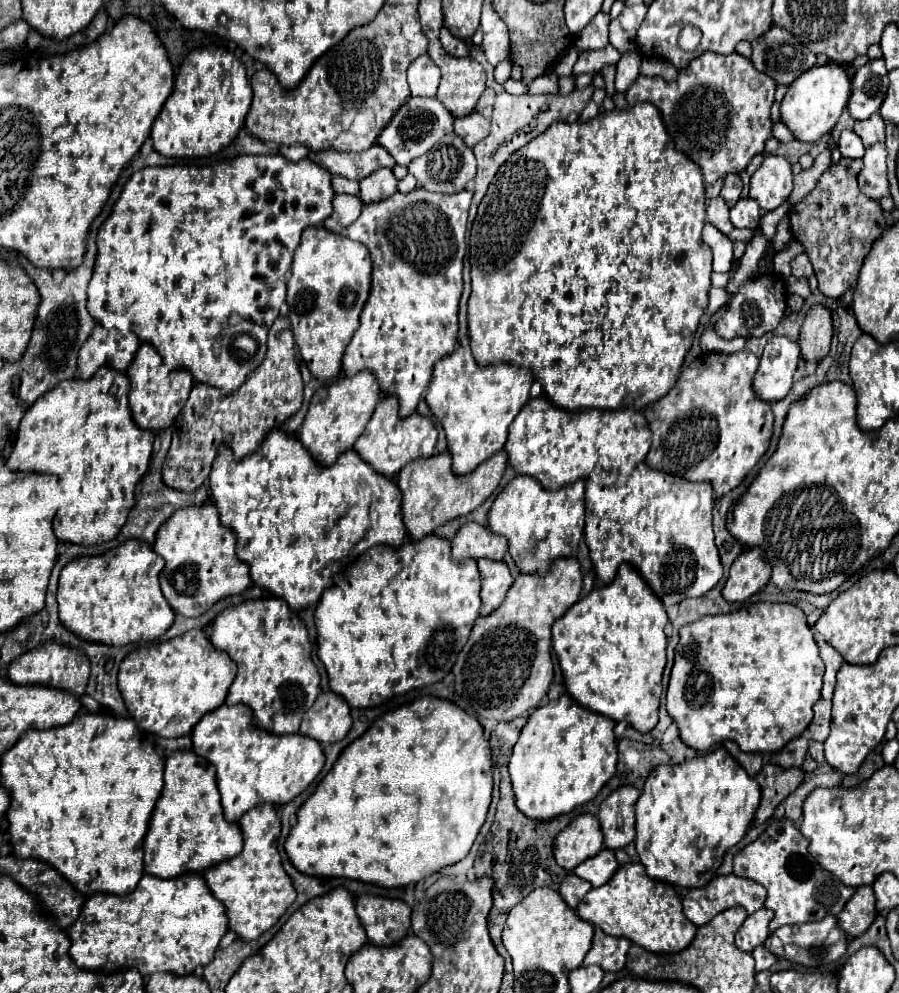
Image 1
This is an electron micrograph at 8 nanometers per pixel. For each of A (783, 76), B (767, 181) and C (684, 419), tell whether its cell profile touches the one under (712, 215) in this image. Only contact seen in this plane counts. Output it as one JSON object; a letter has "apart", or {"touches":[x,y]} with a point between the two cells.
{"A":"apart","B":"apart","C":"apart"}

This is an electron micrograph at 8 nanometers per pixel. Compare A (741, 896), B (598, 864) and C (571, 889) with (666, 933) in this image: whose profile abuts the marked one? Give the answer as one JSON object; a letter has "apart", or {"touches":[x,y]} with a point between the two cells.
{"A":{"touches":[685,916]},"B":{"touches":[607,881]},"C":{"touches":[582,897]}}

